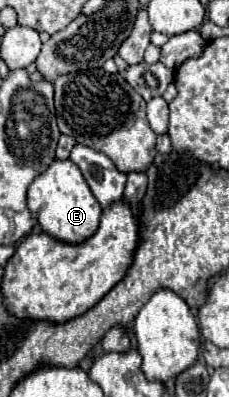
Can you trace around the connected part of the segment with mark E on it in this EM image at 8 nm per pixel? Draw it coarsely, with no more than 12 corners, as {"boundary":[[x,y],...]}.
{"boundary":[[55,159],[29,187],[41,229],[81,243],[101,205],[71,159]]}

